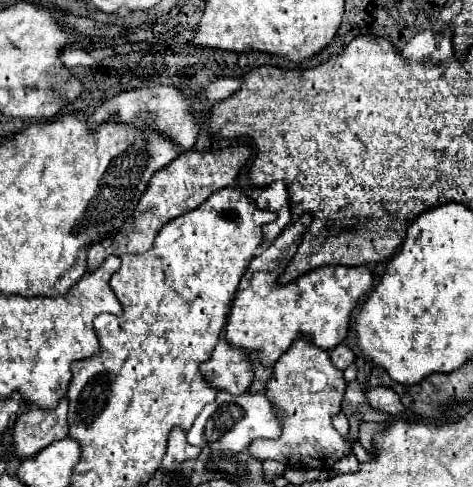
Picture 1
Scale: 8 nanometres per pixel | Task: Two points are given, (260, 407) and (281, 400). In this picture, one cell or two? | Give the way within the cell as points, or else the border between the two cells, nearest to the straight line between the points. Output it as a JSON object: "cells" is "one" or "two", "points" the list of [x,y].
{"cells":"two","points":[[247,452],[251,441],[260,438],[273,440],[279,438],[281,434],[279,416],[275,413],[273,405],[271,405],[264,392]]}

